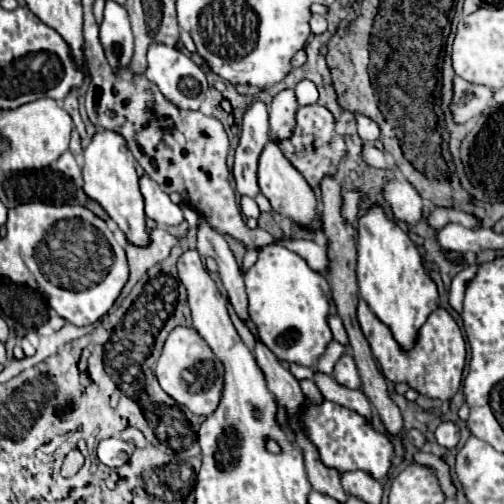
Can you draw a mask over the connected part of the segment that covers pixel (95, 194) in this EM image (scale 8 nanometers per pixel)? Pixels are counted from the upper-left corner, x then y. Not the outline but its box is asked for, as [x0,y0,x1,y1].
[84,130,150,246]

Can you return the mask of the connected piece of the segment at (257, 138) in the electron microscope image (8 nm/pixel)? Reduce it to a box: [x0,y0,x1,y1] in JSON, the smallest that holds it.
[234,102,268,198]

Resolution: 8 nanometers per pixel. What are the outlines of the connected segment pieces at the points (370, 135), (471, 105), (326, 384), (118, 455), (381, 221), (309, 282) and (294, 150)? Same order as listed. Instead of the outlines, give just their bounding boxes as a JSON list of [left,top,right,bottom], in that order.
[[356,114,380,142],[450,76,492,124],[314,372,372,422],[97,437,133,468],[358,208,438,352],[244,244,332,366],[278,104,346,190]]

